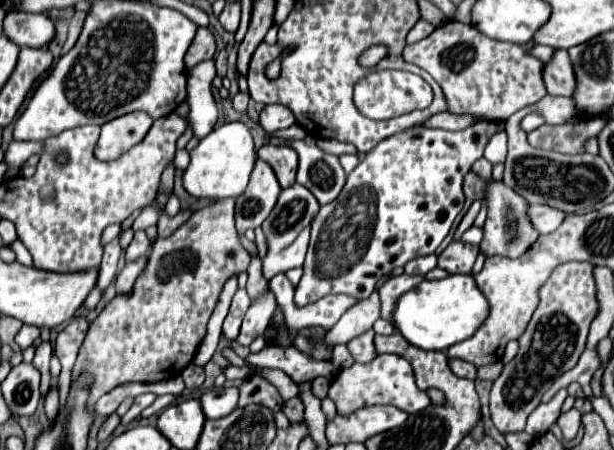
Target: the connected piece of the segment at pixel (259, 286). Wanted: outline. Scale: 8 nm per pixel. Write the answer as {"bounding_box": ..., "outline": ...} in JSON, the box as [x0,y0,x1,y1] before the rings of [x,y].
{"bounding_box":[246,258,268,298],"outline":[[[252,258],[250,266],[248,266],[248,286],[246,286],[250,298],[256,298],[258,294],[262,294],[266,284],[268,282],[262,278],[262,262],[260,262],[260,258]]]}

